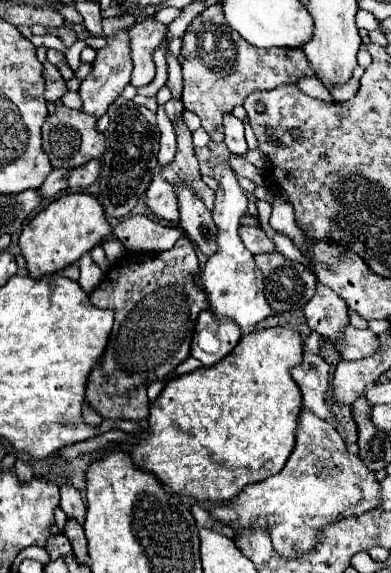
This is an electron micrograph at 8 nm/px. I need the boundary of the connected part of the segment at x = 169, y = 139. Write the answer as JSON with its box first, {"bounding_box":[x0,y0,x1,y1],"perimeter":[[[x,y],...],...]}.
{"bounding_box":[157,104,177,166],"perimeter":[[[163,104],[157,108],[157,124],[161,128],[161,160],[159,162],[161,162],[161,166],[165,166],[173,160],[177,146],[175,146],[175,132],[173,132],[171,120],[169,120]]]}

